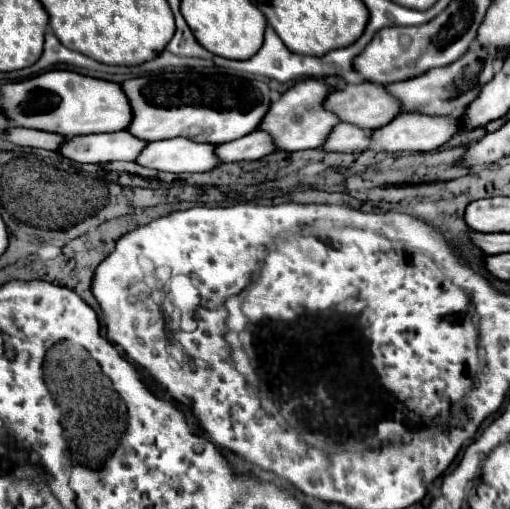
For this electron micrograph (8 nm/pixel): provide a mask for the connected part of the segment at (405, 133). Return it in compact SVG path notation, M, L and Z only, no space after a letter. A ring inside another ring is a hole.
M398 115L394 117L388 125L374 129L370 139L372 139L372 149L384 151L384 153L420 153L420 151L436 151L442 147L456 131L460 129L460 123L456 117L436 117L430 119L428 115Z

